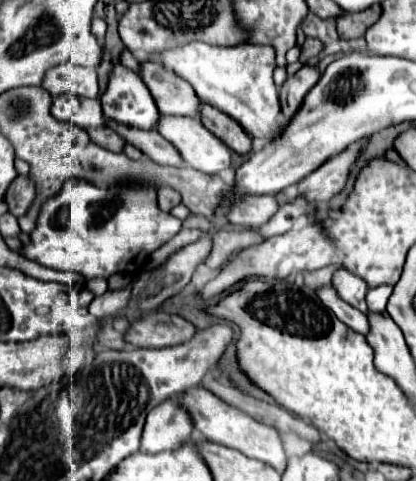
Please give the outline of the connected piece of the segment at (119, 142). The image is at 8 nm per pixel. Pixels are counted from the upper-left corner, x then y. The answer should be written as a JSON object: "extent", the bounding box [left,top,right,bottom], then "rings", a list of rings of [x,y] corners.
{"extent":[86,127,124,153],"rings":[[[108,127],[86,129],[86,131],[88,131],[88,135],[92,137],[92,141],[98,141],[98,145],[100,145],[102,149],[108,149],[108,151],[112,151],[112,153],[120,153],[122,147],[124,147],[124,139],[122,139],[118,133],[114,133],[112,129],[108,129]]]}

